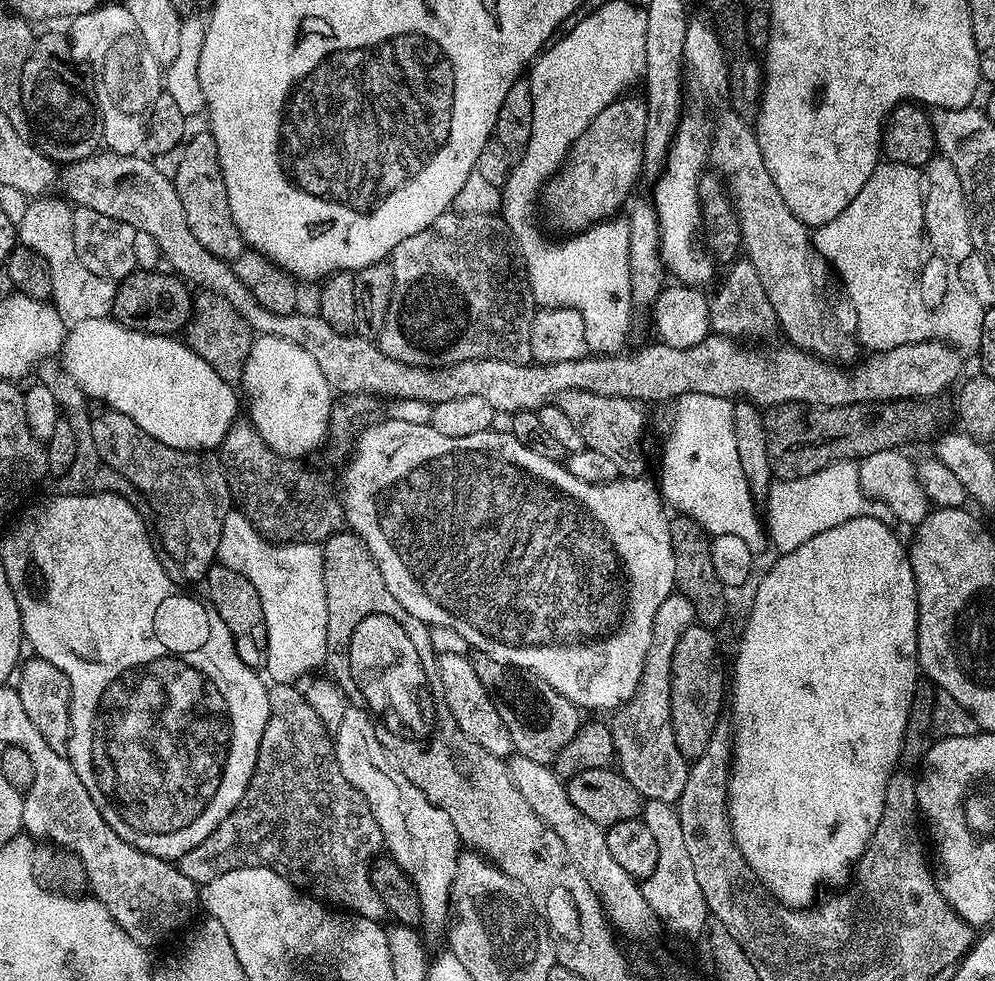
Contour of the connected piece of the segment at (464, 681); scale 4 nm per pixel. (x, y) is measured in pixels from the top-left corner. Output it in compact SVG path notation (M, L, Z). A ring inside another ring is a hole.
M442 654L438 657L436 665L440 685L444 691L444 701L446 706L450 706L450 714L454 714L454 722L458 722L462 734L478 742L478 746L482 746L490 754L501 758L513 755L510 730L506 722L502 722L498 710L494 710L494 702L490 702L490 694L482 686L471 659L458 654Z

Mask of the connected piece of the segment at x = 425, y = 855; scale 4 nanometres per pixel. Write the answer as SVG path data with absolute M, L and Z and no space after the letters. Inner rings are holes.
M349 706L345 710L342 724L334 731L334 743L342 775L366 798L384 835L387 855L396 861L417 888L423 935L429 941L443 941L448 931L454 870L462 851L460 835L454 830L454 822L450 822L450 814L431 804L426 794L400 772L382 742L378 742L372 718L363 707Z

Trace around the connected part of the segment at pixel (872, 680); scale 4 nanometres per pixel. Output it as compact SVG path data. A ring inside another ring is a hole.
M853 514L848 521L815 535L796 550L777 555L772 569L761 578L756 588L756 597L748 612L748 625L740 636L734 680L730 682L732 773L728 779L729 822L742 858L757 869L764 868L763 883L781 904L789 908L807 909L817 899L816 891L820 884L840 886L851 877L857 860L868 849L882 818L886 786L901 763L906 718L910 714L910 702L914 698L918 679L916 583L905 541L903 544L896 537L895 530L883 524L879 518L876 514Z

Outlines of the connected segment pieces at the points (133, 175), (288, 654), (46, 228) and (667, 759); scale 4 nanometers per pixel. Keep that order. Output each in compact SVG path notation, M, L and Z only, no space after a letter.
M101 150L89 160L80 160L76 164L67 165L65 172L68 173L65 176L63 173L62 176L62 188L64 184L65 190L68 191L67 199L73 205L98 210L98 214L106 214L106 218L126 222L126 226L135 228L142 234L150 234L150 238L154 238L154 242L158 242L163 263L175 275L197 289L225 296L230 302L230 306L234 306L234 310L238 310L238 314L242 314L242 318L252 328L253 333L286 338L286 342L294 342L297 346L302 346L302 350L306 350L306 354L311 354L314 362L318 362L322 374L326 374L326 382L336 394L371 394L377 398L388 396L387 398L398 400L418 398L431 405L438 402L450 402L450 398L477 396L483 398L485 402L490 402L490 406L498 414L536 412L544 405L553 403L562 393L570 390L586 390L590 394L617 396L637 402L645 402L644 400L672 402L677 397L686 394L710 394L728 400L743 398L757 406L793 403L837 408L847 404L871 404L873 402L924 402L932 398L928 396L942 395L952 383L955 385L961 379L960 356L956 353L959 351L943 340L910 342L906 346L894 346L888 352L872 352L869 360L862 361L863 359L861 359L851 370L845 370L835 363L820 360L814 354L802 351L801 348L783 346L784 348L764 348L761 352L755 352L752 349L755 347L745 346L743 343L732 340L729 336L715 334L708 335L705 340L689 348L653 342L634 353L633 356L589 354L574 362L554 362L553 364L535 362L515 364L509 360L499 360L491 356L481 360L458 362L451 364L448 368L415 368L390 358L380 349L379 343L355 334L334 330L334 326L330 326L319 314L312 313L311 316L308 312L297 310L288 316L283 316L274 314L272 310L266 310L266 306L262 306L262 302L258 302L258 298L254 298L254 294L250 294L250 290L246 290L246 286L238 278L238 274L234 274L231 263L210 254L210 250L206 250L206 246L201 246L198 238L194 238L194 233L190 231L190 225L186 222L186 210L182 210L182 198L178 198L175 179L159 172L152 165L151 159L143 160L142 157L143 155L140 154L123 156L117 152Z
M238 510L226 514L226 522L222 522L222 538L218 542L216 560L225 564L230 570L242 574L258 590L258 598L262 598L262 614L268 631L268 657L264 659L267 679L272 684L296 684L307 672L315 668L323 669L328 659L326 650L326 586L324 585L324 550L320 544L298 542L293 545L294 558L276 558L281 548L275 541L263 536L245 516Z
M64 198L52 199L29 199L26 214L18 225L19 243L42 254L42 258L46 258L46 266L50 266L52 279L50 302L58 310L64 325L90 322L90 318L103 320L111 317L116 298L116 284L98 274L90 274L90 270L82 266L82 258L78 258L78 250L74 250L73 205Z
M673 594L666 598L666 602L662 602L662 606L658 606L658 614L654 614L654 634L650 650L644 659L638 690L627 702L615 709L611 717L613 720L610 720L618 770L645 800L675 805L686 786L690 764L678 750L678 742L674 742L674 726L670 718L670 690L672 659L678 646L678 638L695 620L694 606L685 596Z

